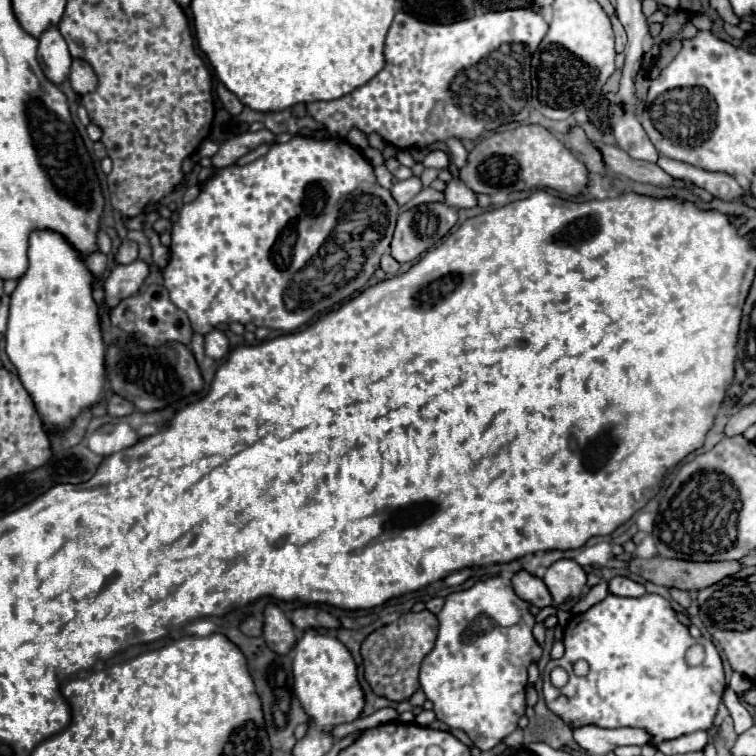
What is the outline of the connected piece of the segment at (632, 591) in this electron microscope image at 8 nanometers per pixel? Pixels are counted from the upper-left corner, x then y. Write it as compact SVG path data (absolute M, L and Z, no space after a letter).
M614 577L610 583L608 583L608 589L612 595L618 595L618 597L642 597L646 593L644 585L640 583L634 583L632 579L628 577Z

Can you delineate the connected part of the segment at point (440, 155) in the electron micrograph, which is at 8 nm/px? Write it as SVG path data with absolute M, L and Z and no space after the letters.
M430 151L422 163L424 163L424 167L448 169L448 163L450 163L450 159L448 159L448 155L446 155L444 151Z

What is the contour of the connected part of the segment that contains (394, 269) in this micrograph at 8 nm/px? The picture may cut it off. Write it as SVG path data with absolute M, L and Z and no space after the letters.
M386 253L386 255L382 257L380 267L386 271L386 275L388 275L388 277L394 277L394 275L398 273L398 269L400 269L400 263L398 263L396 259L392 259L392 255L390 255L390 253Z

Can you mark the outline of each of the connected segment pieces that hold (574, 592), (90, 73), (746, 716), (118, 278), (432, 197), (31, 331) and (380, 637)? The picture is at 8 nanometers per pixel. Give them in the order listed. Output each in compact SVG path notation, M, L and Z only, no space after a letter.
M560 559L548 567L544 583L552 593L554 605L562 605L580 599L582 589L586 587L586 573L574 559Z
M74 59L72 61L72 69L70 69L70 85L78 95L86 95L92 93L98 85L98 77L94 73L94 69L90 67L88 61L84 59Z
M730 687L726 689L722 701L724 701L724 705L728 707L728 711L730 711L732 719L734 719L734 729L736 729L736 733L744 733L746 729L750 729L750 727L754 725L754 719L752 719L752 715L750 715L748 707L746 707L736 695L732 695L732 689L730 689Z
M136 259L130 265L118 265L106 279L104 283L104 293L106 293L106 307L112 309L116 303L132 297L134 293L140 291L144 279L148 277L150 267Z
M428 187L428 189L422 189L422 191L420 191L408 205L404 205L402 209L410 209L410 207L420 205L420 203L436 203L436 201L444 201L444 195L442 195L440 191Z
M48 229L30 233L28 271L18 279L10 301L6 353L18 369L46 431L66 429L82 409L92 407L106 379L106 347L92 287L94 275L72 243Z
M426 609L422 613L406 613L398 621L368 635L366 641L362 643L362 659L364 677L374 689L374 693L400 703L406 701L414 691L418 691L420 663L424 655L432 651L434 641L436 641L436 615L432 615Z

